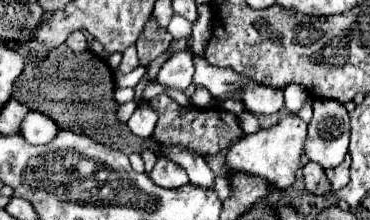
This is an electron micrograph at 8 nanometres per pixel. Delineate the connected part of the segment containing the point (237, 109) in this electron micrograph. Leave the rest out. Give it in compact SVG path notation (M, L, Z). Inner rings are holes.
M228 98L228 100L224 100L224 102L220 104L220 108L224 108L226 112L234 112L236 116L242 114L242 112L246 112L244 102L242 102L242 100L236 100L236 98Z

